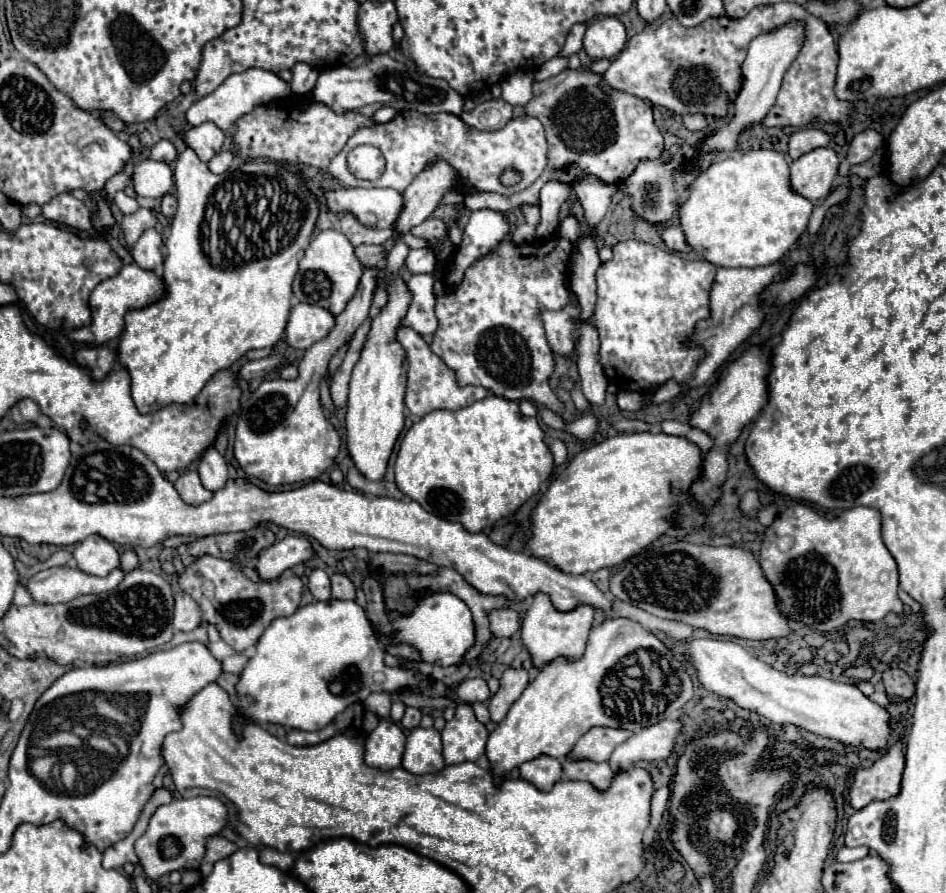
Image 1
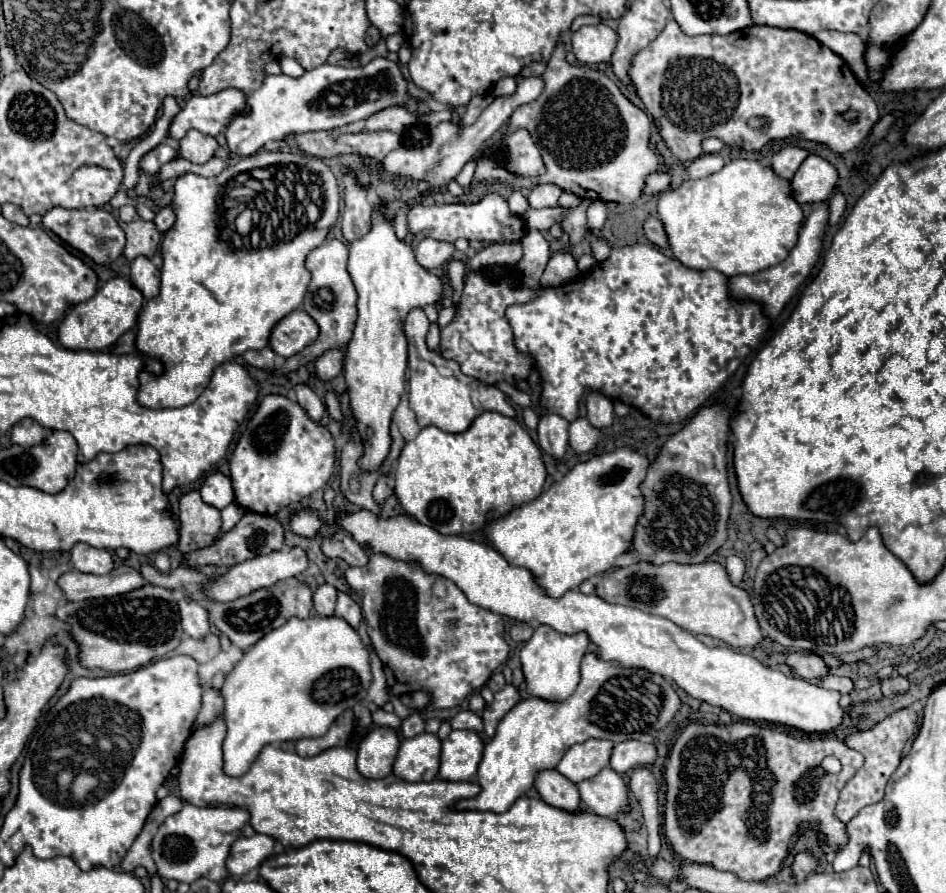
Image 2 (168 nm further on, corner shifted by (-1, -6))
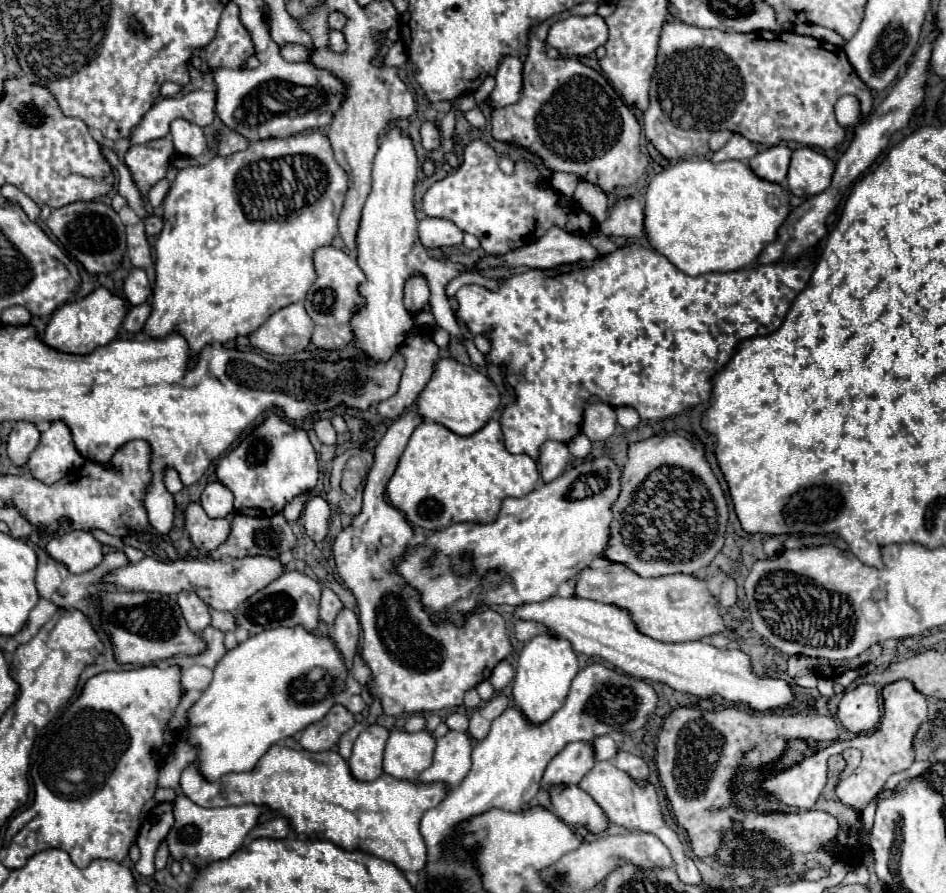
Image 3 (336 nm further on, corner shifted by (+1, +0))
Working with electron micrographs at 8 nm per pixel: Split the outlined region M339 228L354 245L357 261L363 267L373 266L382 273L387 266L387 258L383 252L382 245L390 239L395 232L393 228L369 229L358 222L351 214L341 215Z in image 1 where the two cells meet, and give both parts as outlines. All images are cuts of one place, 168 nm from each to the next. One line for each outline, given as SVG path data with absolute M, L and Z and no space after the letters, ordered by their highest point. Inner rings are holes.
M351 214L341 215L339 228L348 238L354 248L362 244L383 245L387 239L390 239L395 232L393 228L386 229L369 229L358 222Z
M358 245L355 247L355 253L357 261L360 261L363 267L373 266L382 273L385 272L387 258L385 252L383 252L382 245Z

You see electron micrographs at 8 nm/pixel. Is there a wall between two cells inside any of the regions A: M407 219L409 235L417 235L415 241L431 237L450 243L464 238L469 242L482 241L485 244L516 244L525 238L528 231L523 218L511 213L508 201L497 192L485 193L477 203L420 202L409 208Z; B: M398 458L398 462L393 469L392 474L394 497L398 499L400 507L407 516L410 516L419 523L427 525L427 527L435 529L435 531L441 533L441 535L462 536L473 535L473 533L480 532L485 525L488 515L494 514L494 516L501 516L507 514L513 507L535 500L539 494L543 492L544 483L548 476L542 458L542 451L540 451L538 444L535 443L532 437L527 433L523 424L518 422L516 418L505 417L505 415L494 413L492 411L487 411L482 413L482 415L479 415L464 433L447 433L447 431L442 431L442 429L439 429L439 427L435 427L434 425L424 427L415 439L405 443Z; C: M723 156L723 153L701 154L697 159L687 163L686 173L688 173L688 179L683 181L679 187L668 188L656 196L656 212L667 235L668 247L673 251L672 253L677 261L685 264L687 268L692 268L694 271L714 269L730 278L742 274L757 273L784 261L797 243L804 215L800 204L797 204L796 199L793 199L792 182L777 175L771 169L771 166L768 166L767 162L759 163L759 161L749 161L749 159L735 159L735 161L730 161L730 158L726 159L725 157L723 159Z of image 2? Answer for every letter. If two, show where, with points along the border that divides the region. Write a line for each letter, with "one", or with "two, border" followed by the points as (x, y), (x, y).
A: one
B: one
C: two, border (727, 159), (719, 170), (711, 174), (698, 178), (688, 178)

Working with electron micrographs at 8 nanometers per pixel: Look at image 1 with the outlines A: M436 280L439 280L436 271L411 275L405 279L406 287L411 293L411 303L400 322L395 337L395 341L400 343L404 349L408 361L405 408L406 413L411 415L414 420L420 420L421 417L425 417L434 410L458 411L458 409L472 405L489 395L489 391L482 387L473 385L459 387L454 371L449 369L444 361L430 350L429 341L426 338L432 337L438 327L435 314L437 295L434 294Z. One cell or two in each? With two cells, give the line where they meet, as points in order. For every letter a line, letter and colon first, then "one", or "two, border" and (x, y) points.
A: two, border (399, 328), (402, 326), (409, 327), (426, 337)

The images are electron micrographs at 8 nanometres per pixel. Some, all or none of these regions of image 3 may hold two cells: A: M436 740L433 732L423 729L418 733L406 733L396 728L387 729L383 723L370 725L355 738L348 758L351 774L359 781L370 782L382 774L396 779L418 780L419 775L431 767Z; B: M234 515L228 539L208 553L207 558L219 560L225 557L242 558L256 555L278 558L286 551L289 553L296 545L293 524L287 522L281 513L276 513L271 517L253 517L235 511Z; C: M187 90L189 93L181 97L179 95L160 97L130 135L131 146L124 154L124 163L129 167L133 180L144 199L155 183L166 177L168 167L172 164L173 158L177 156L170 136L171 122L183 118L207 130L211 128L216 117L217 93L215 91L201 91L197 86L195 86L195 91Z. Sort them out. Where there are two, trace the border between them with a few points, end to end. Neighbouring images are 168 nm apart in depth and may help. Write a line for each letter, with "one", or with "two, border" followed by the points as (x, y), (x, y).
A: two, border (390, 729), (383, 749), (382, 769), (384, 773)
B: one
C: two, border (169, 136), (150, 140), (131, 144)

